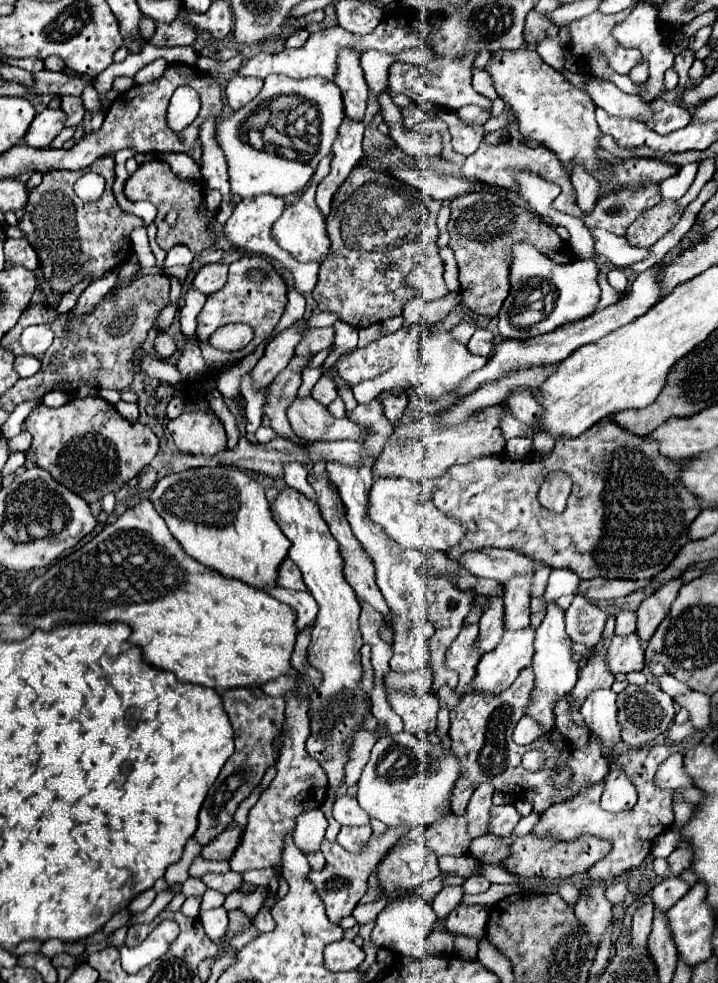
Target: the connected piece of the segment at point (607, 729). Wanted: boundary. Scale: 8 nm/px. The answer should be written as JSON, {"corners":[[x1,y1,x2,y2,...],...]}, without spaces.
{"corners":[[593,690,579,710,591,732,609,746,619,742,615,698,617,694,613,690]]}

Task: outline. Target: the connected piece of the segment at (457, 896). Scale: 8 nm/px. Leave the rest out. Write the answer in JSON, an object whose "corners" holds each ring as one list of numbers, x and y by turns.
{"corners":[[445,886,445,888,435,896,435,900,433,900,433,904,431,904,439,920,445,920,447,914,449,914,449,912,461,902,461,898,463,898,463,892,449,892,449,888,453,888,453,886]]}

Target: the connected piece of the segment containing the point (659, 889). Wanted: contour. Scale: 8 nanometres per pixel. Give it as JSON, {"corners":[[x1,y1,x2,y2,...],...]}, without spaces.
{"corners":[[673,876,673,878,665,878,661,880,653,890,651,890,651,900,655,904,655,908,665,908,669,910,681,896,685,896,689,890,689,884,679,878,679,876]]}

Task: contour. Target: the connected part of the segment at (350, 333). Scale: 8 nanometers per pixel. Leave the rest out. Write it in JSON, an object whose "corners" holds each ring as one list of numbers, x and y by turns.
{"corners":[[337,321,333,328,335,330,334,351,326,358,322,365,322,371,326,372,346,352,356,348,358,343,358,328]]}

